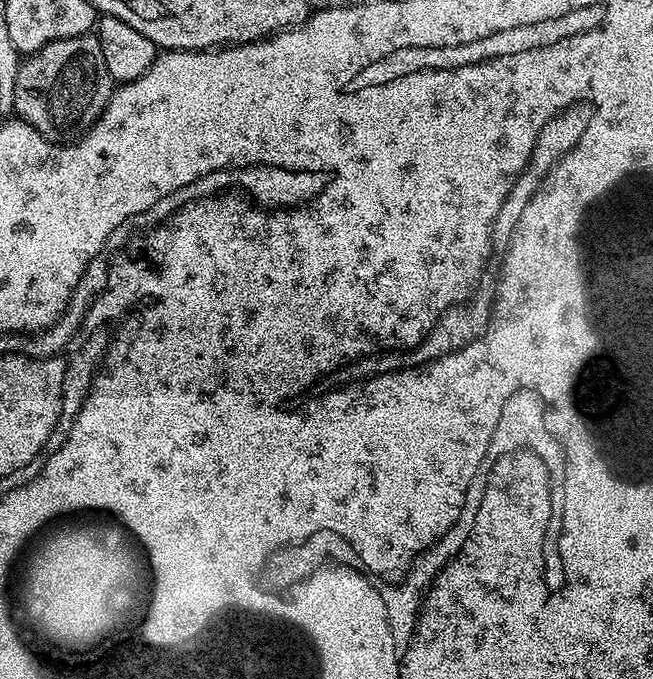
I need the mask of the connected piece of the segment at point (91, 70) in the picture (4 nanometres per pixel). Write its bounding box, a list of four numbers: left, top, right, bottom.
[14,34,114,144]

